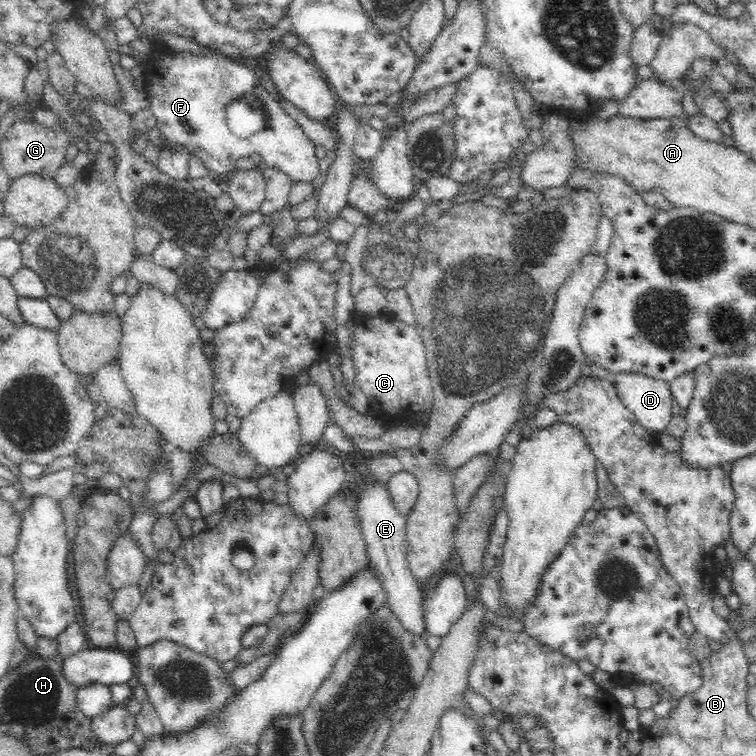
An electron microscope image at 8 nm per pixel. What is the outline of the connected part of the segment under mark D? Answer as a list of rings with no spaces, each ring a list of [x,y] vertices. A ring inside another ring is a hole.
[[[619,372],[611,379],[622,404],[637,421],[649,431],[663,432],[673,417],[669,383],[640,372]]]

